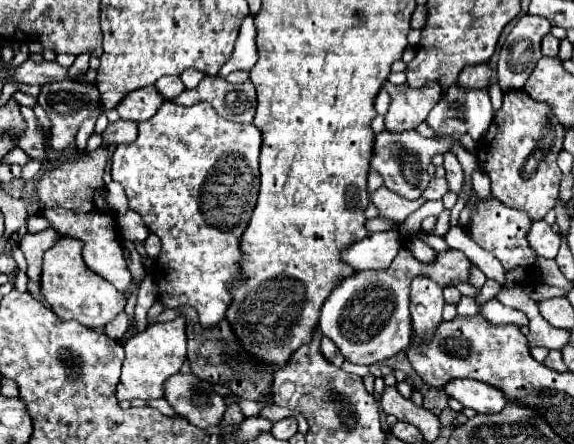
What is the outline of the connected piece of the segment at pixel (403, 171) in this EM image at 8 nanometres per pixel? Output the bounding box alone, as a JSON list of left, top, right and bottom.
[370,130,454,200]

